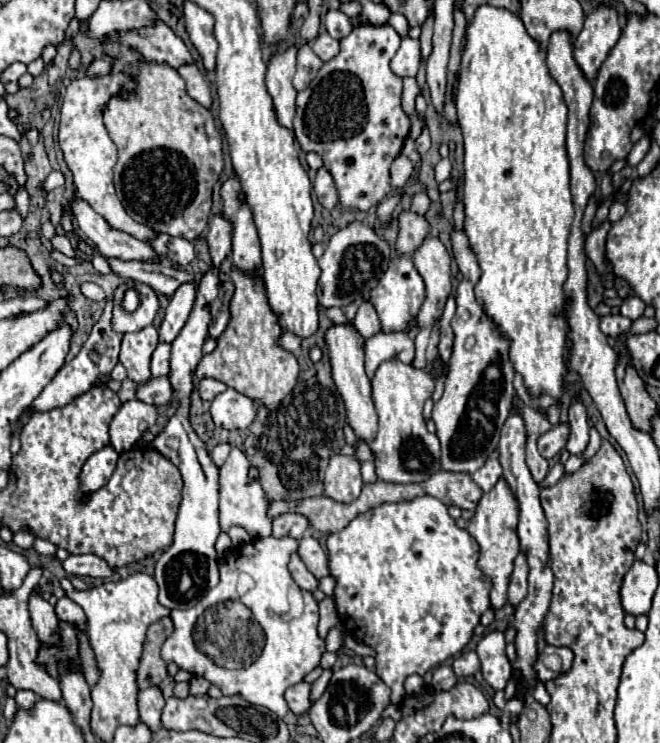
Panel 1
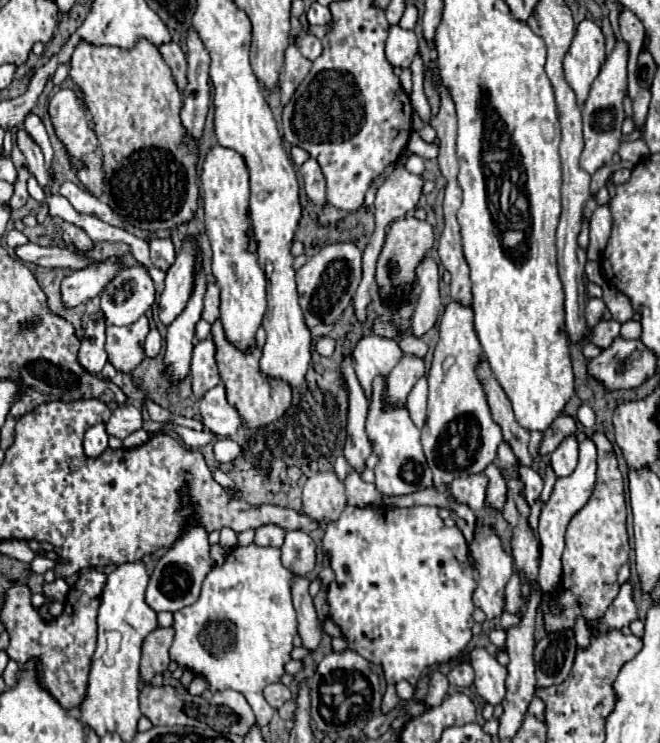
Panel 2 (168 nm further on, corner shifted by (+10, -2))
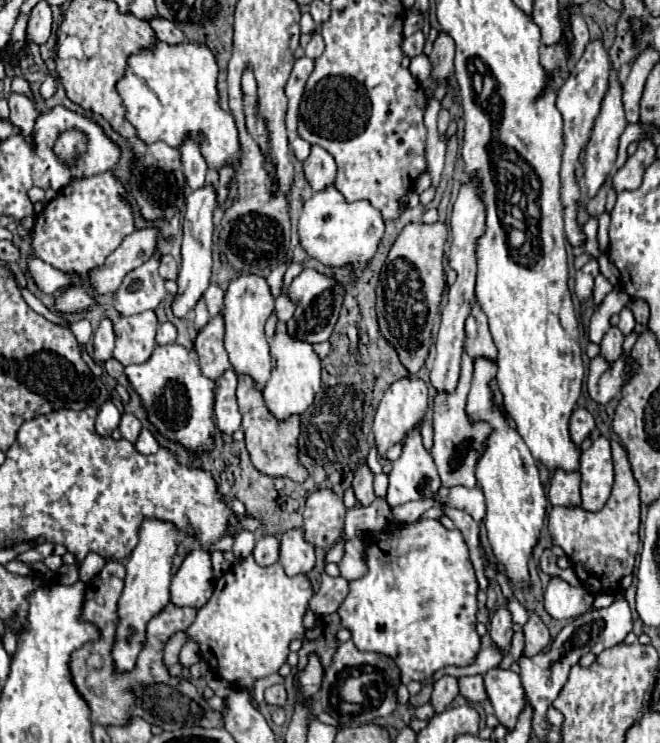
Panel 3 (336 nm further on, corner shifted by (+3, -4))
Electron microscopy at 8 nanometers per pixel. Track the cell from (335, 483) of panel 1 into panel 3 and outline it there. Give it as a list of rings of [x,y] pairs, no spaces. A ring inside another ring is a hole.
[[[318,489],[306,501],[304,539],[314,547],[330,549],[342,539],[346,507],[330,489]]]

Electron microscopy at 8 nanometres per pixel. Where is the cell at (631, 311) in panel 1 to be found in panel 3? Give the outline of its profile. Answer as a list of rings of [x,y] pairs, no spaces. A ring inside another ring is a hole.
[[[624,307],[624,309],[620,311],[620,323],[618,323],[618,329],[620,329],[624,335],[628,335],[628,333],[632,333],[634,325],[636,325],[636,321],[634,321],[632,311],[630,311],[628,307]]]

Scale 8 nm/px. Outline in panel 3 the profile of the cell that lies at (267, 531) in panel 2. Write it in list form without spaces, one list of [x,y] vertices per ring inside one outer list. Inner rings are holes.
[[[262,537],[258,539],[256,547],[254,547],[254,561],[260,565],[260,567],[268,567],[272,563],[278,561],[278,537]]]

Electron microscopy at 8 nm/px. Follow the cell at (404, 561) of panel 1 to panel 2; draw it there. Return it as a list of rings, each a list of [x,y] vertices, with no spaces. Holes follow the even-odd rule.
[[[347,505],[345,511],[339,515],[337,521],[329,523],[325,529],[325,537],[323,537],[323,553],[329,557],[329,565],[335,573],[333,583],[327,589],[327,603],[329,603],[329,615],[331,619],[341,627],[349,649],[357,651],[359,655],[363,655],[365,659],[369,659],[369,663],[379,665],[383,669],[385,681],[387,683],[399,683],[399,681],[409,681],[413,687],[417,687],[421,673],[425,669],[429,669],[435,663],[441,661],[449,661],[455,659],[457,653],[461,653],[467,643],[471,641],[471,627],[473,627],[473,591],[475,591],[475,571],[467,559],[467,543],[463,533],[457,527],[445,527],[443,519],[439,519],[437,515],[437,507],[407,507],[407,509],[393,509],[393,507],[351,507]]]

